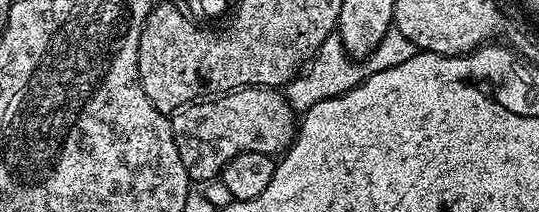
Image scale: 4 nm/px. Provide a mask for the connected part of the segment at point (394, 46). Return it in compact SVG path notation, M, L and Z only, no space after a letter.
M392 29L384 33L384 41L380 41L380 45L376 45L376 49L365 59L353 59L344 49L342 38L335 33L326 38L324 45L320 45L314 58L305 64L304 70L286 84L284 94L293 111L305 113L320 101L351 91L357 83L361 83L366 78L368 73L375 75L384 69L392 69L392 65L404 65L404 61L408 61L414 54L416 49L412 41L408 41L404 33Z

